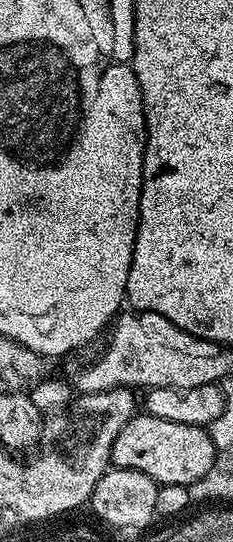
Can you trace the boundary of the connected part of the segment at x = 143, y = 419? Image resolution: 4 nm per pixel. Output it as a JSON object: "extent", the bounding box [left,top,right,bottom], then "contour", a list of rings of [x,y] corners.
{"extent":[111,412,216,487],"contour":[[[139,412],[129,420],[129,424],[125,424],[125,428],[121,428],[117,440],[113,440],[111,466],[145,472],[145,476],[160,486],[181,484],[189,487],[216,469],[215,455],[214,440],[204,427],[174,423],[173,420],[158,419],[157,416]]]}

